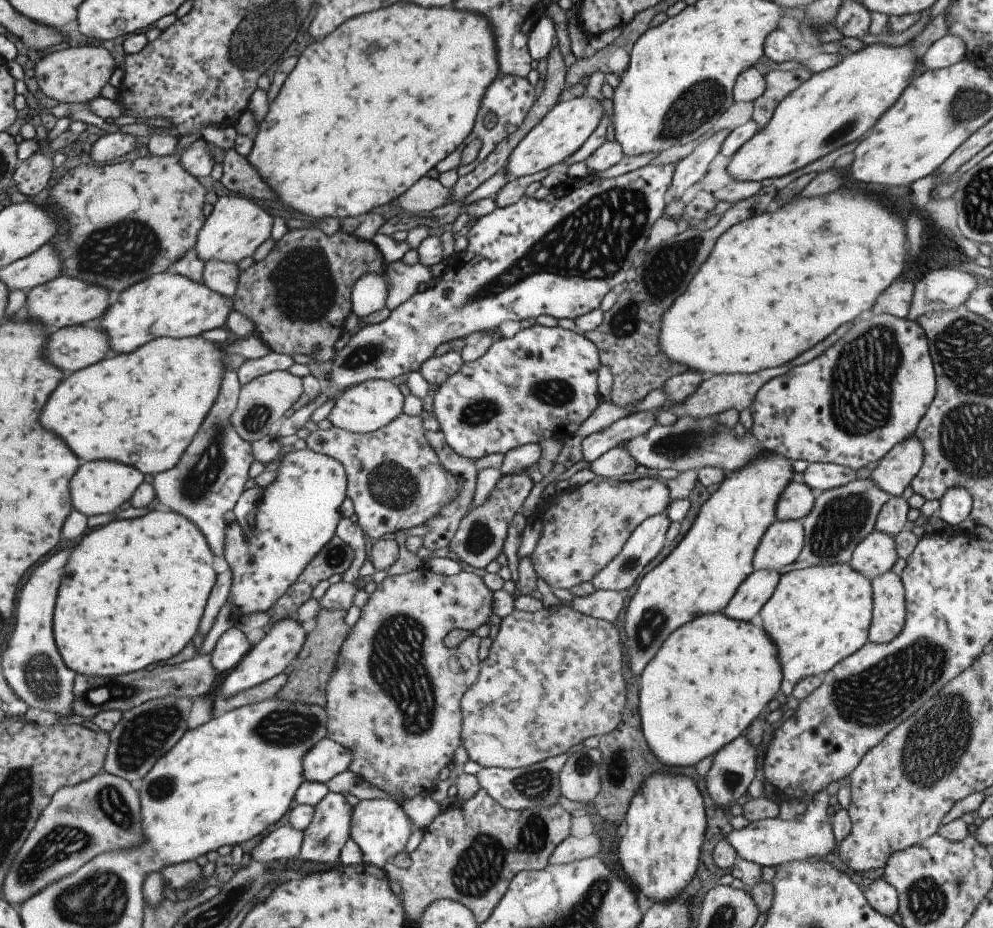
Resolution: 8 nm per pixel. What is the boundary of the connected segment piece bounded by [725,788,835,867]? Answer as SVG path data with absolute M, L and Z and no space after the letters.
M823 788L811 799L806 800L805 812L799 820L781 820L777 816L773 819L751 821L743 828L732 829L725 838L729 846L735 850L737 857L761 867L824 858L835 848L835 839L826 812L829 803L833 803L833 799Z

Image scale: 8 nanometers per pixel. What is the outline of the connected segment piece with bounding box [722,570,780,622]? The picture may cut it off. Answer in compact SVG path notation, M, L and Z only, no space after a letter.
M752 570L737 586L722 613L741 622L756 621L759 610L773 594L779 577L777 570Z

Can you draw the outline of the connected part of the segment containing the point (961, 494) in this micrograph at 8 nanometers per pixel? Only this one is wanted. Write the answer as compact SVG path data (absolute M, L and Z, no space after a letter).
M951 486L945 490L945 494L938 501L938 517L950 527L967 520L970 516L971 496L965 488Z

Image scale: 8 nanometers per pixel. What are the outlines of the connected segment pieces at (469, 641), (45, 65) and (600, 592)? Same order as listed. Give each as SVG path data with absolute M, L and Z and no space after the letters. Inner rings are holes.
M417 567L415 570L399 575L387 575L383 581L375 586L375 590L369 595L367 602L360 608L360 614L357 621L350 628L349 634L341 644L341 652L337 658L336 668L331 672L326 686L326 703L325 714L325 737L337 744L341 744L343 748L347 748L351 752L351 762L349 762L349 770L354 774L361 776L365 782L369 782L373 788L383 791L393 798L400 798L400 803L404 803L407 799L419 795L429 795L435 790L435 783L438 780L437 774L444 766L452 762L455 748L459 748L460 743L460 724L461 713L459 710L460 698L465 690L475 682L477 674L479 674L479 660L477 658L477 648L479 644L479 636L473 634L473 630L477 630L481 624L487 622L487 618L492 613L492 590L489 590L481 577L473 573L465 571L459 572L451 576L438 575L427 567ZM451 630L465 630L469 632L469 636L463 639L455 647L448 648L443 643L443 638Z
M81 46L59 50L43 56L34 68L38 89L59 103L83 104L99 96L109 80L115 64L113 57L102 47Z
M594 589L591 594L583 597L574 597L569 608L596 619L613 622L623 606L625 593L603 589Z

